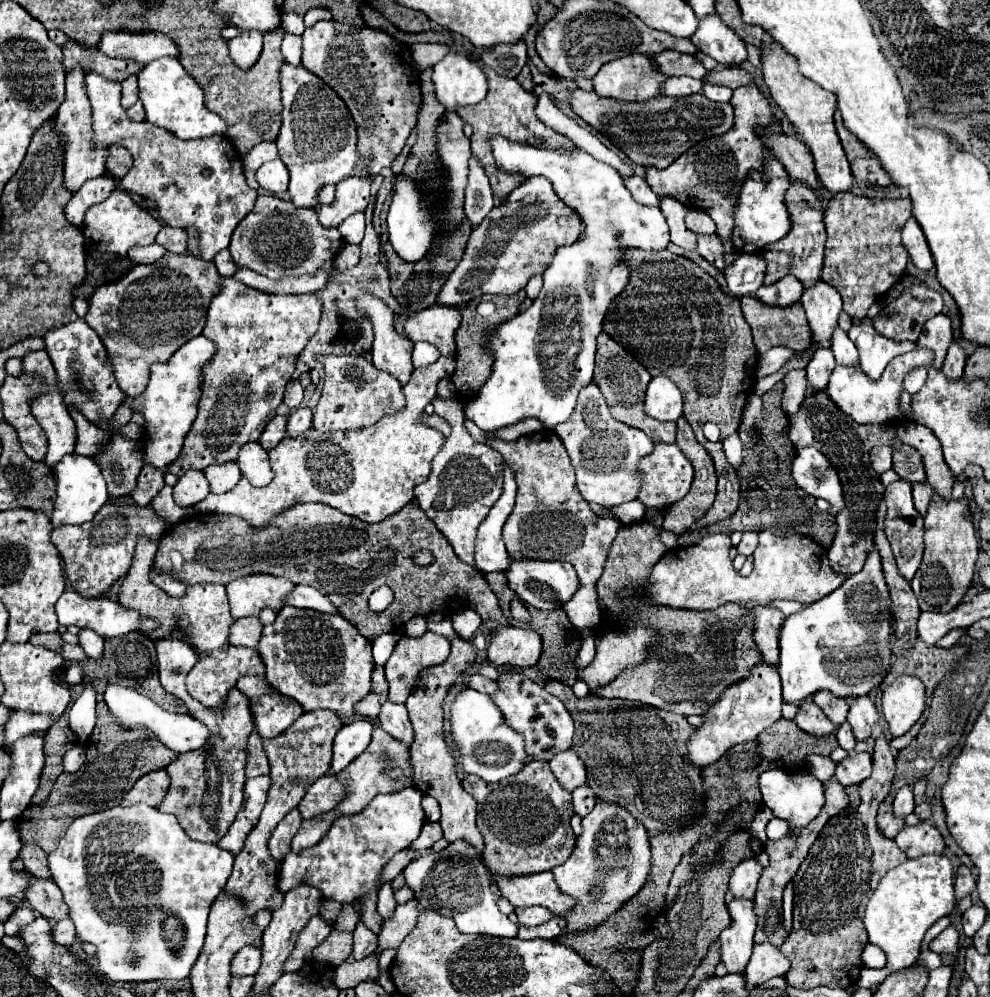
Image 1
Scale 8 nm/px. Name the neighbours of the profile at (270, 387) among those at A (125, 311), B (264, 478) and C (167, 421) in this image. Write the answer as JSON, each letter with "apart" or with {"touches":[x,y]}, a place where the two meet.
{"A":{"touches":[209,305]},"B":{"touches":[243,445]},"C":{"touches":[199,398]}}

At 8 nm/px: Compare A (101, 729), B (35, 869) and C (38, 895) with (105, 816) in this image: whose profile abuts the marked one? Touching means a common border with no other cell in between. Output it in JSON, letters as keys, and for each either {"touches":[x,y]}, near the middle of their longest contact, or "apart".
{"A":{"touches":[80,817]},"B":{"touches":[48,867]},"C":{"touches":[62,895]}}

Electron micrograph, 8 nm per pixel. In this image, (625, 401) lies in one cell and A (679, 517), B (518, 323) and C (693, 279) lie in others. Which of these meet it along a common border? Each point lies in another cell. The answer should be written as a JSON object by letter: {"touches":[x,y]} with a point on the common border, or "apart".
{"A":{"touches":[675,432]},"B":{"touches":[595,355]},"C":{"touches":[629,352]}}

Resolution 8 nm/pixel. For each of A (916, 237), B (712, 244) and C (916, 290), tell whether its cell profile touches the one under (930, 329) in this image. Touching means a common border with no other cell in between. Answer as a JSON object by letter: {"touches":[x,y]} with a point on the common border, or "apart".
{"A":"apart","B":"apart","C":{"touches":[926,323]}}

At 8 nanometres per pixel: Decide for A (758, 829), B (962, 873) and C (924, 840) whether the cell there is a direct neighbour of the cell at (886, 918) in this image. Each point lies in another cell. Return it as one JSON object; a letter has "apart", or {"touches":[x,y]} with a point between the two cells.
{"A":"apart","B":{"touches":[954,882]},"C":{"touches":[926,854]}}

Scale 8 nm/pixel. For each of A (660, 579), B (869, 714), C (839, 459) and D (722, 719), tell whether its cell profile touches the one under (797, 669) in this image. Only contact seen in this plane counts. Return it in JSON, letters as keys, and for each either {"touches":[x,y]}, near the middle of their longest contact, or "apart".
{"A":{"touches":[829,594]},"B":{"touches":[857,697]},"C":{"touches":[863,564]},"D":{"touches":[780,684]}}

